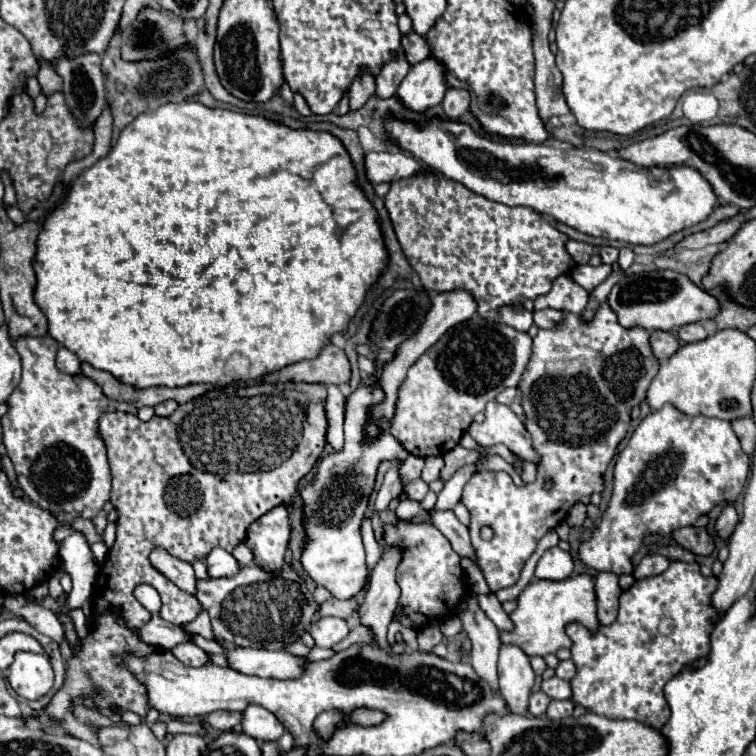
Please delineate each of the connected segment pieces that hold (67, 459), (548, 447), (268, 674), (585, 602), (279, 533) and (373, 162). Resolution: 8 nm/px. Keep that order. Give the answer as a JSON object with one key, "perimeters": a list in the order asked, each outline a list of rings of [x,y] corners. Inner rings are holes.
{"perimeters":[[[[21,336],[15,340],[15,350],[21,356],[23,376],[19,386],[7,400],[7,414],[1,418],[3,426],[3,444],[7,454],[15,466],[17,482],[21,490],[31,498],[31,502],[39,504],[51,512],[65,512],[67,516],[83,516],[95,518],[103,504],[109,500],[111,494],[111,472],[107,460],[107,448],[99,436],[99,418],[105,412],[127,412],[137,414],[137,408],[127,402],[117,402],[107,398],[101,388],[83,374],[63,374],[55,366],[57,342],[51,336],[35,338],[35,336]]],[[[607,302],[599,304],[593,320],[583,320],[581,314],[567,312],[565,318],[551,330],[539,330],[533,338],[533,354],[519,382],[521,390],[521,406],[525,410],[525,428],[531,434],[531,442],[535,452],[539,454],[537,462],[537,478],[533,484],[515,486],[507,472],[475,472],[473,478],[463,488],[461,502],[471,512],[471,546],[475,550],[479,570],[483,572],[491,592],[513,586],[519,580],[523,564],[535,552],[537,542],[545,536],[545,532],[553,530],[559,522],[565,520],[567,512],[573,504],[583,502],[589,504],[593,492],[603,492],[603,474],[607,464],[615,456],[617,444],[627,436],[631,424],[631,410],[639,402],[645,400],[645,392],[659,370],[659,362],[655,360],[649,340],[649,332],[643,328],[623,328],[615,320],[615,312],[607,308]],[[593,390],[597,390],[611,406],[595,406]],[[553,480],[553,488],[545,490],[543,482]],[[489,526],[493,530],[491,540],[483,540],[479,530]]],[[[237,646],[227,650],[229,668],[263,678],[279,678],[285,680],[287,676],[299,676],[299,664],[303,658],[291,656],[281,650],[265,650],[265,648],[243,648]]],[[[587,574],[571,576],[561,582],[551,580],[531,580],[529,586],[517,596],[517,608],[509,614],[513,630],[501,630],[503,644],[519,646],[529,658],[555,654],[559,648],[569,648],[571,640],[565,634],[565,626],[571,622],[587,624],[587,628],[597,628],[599,620],[595,616],[595,578]]],[[[279,504],[273,510],[259,516],[247,528],[245,538],[245,546],[253,552],[253,562],[265,572],[279,574],[285,566],[289,532],[291,528],[285,504]]],[[[367,152],[365,154],[365,176],[371,184],[395,182],[409,178],[421,170],[419,162],[407,152]]]]}

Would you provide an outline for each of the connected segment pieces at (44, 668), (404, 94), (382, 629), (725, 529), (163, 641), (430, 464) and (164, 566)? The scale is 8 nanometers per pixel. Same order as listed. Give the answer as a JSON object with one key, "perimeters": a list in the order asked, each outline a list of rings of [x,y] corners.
{"perimeters":[[[[17,652],[7,680],[21,698],[39,700],[53,688],[53,668],[45,654]]],[[[427,58],[409,70],[395,96],[411,112],[427,112],[441,104],[445,92],[447,84],[443,84],[443,68],[439,68],[435,60]]],[[[383,548],[381,560],[373,570],[369,592],[359,608],[361,624],[373,632],[375,644],[389,648],[387,628],[397,608],[399,586],[395,582],[395,564],[399,564],[399,548]]],[[[725,506],[723,512],[721,512],[719,518],[717,518],[717,524],[715,524],[715,530],[717,530],[719,538],[721,538],[721,540],[727,540],[727,538],[733,534],[737,522],[739,522],[739,516],[737,516],[735,508],[733,508],[733,506]]],[[[153,614],[153,618],[147,624],[143,624],[141,628],[137,628],[135,634],[139,636],[141,642],[157,646],[157,648],[163,648],[163,650],[171,650],[175,644],[189,640],[189,632],[181,630],[175,624],[165,622],[157,614]]],[[[441,456],[427,458],[427,460],[425,460],[425,468],[423,468],[423,472],[421,472],[421,480],[425,480],[427,484],[433,482],[433,480],[437,480],[441,468],[443,468],[443,458],[441,458]]],[[[155,548],[149,554],[149,562],[153,568],[157,568],[165,578],[175,582],[181,590],[195,594],[195,572],[189,562],[183,562],[175,556],[171,556],[165,548]]]]}

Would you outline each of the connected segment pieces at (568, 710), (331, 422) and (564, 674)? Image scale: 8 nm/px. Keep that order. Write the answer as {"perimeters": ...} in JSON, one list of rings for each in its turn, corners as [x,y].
{"perimeters":[[[[553,700],[547,708],[547,716],[551,720],[561,720],[569,718],[573,714],[573,702],[571,700]]],[[[329,384],[325,388],[327,388],[327,398],[325,398],[327,440],[335,450],[339,450],[343,446],[343,400],[345,396],[335,384]]],[[[563,660],[563,662],[559,662],[559,666],[557,666],[557,676],[569,682],[569,680],[575,676],[575,664],[573,664],[571,660]]]]}

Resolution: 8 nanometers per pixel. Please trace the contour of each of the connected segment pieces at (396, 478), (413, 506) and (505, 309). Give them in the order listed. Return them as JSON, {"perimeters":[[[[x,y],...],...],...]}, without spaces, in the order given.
{"perimeters":[[[[395,462],[389,468],[389,472],[385,474],[385,482],[383,482],[383,486],[377,494],[377,500],[375,500],[375,510],[385,510],[389,506],[389,502],[395,500],[401,494],[403,482],[401,482],[401,476],[399,476],[399,468],[401,468],[401,464]]],[[[406,499],[399,502],[395,514],[398,519],[411,519],[413,517],[422,515],[423,512],[420,508],[419,502]]],[[[521,304],[517,306],[501,306],[499,308],[499,320],[519,332],[527,332],[533,324],[533,314],[525,310]]]]}

